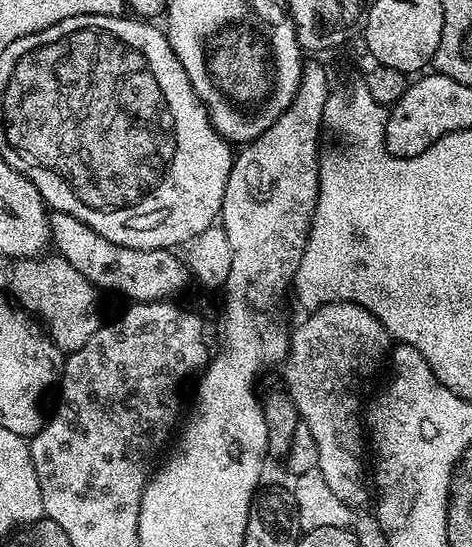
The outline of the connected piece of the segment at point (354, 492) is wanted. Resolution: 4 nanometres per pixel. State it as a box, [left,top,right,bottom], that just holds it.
[281,301,393,507]

